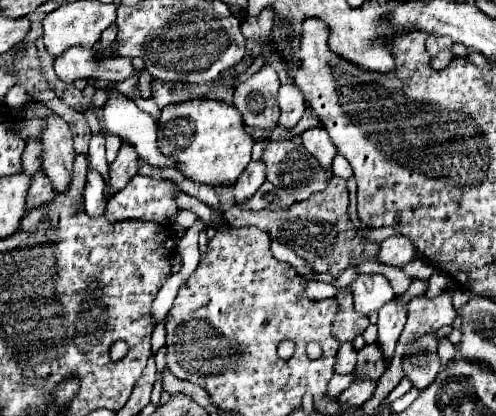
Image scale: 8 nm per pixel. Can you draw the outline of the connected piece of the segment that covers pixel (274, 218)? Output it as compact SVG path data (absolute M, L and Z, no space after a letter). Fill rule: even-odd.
M332 180L328 188L324 190L324 198L308 198L304 202L296 202L286 210L244 210L244 208L230 208L224 212L226 222L240 228L240 226L256 226L272 240L278 240L280 244L292 248L300 258L304 258L316 272L328 272L330 276L338 276L340 270L362 264L368 260L378 260L380 246L372 242L360 240L356 234L352 234L352 222L348 218L348 198L346 198L346 182L344 180ZM322 212L322 214L320 214ZM322 218L322 224L320 224Z

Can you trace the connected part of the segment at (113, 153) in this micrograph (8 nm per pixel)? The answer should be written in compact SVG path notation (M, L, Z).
M108 136L108 140L106 140L106 160L108 160L110 164L112 164L114 158L118 156L120 146L122 146L122 140L120 140L118 136Z

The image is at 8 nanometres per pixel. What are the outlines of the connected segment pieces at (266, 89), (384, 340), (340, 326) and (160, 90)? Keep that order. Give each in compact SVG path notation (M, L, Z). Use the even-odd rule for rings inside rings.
M264 64L254 76L234 88L234 104L242 112L248 126L262 130L272 130L276 126L278 88L278 74L268 64Z
M392 298L380 308L380 318L376 322L378 324L378 344L382 346L382 352L388 362L394 356L394 346L404 328L406 316L408 316L408 302L402 302L400 298Z
M338 290L338 294L334 296L334 300L340 304L340 312L336 316L336 338L340 342L348 342L348 340L354 340L358 334L362 334L370 320L368 316L360 314L354 310L354 302L352 302L352 294L348 290Z
M152 82L152 96L160 108L166 104L178 102L176 98L172 98L172 94L168 94L168 86L164 86L164 82L162 82L162 86L160 86L160 82Z

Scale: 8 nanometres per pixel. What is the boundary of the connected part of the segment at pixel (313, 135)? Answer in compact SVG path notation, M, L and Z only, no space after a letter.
M322 126L308 128L306 132L302 132L302 144L312 156L316 156L320 160L320 164L324 164L326 168L332 164L332 158L336 154L336 146L328 138L326 128L322 128Z

